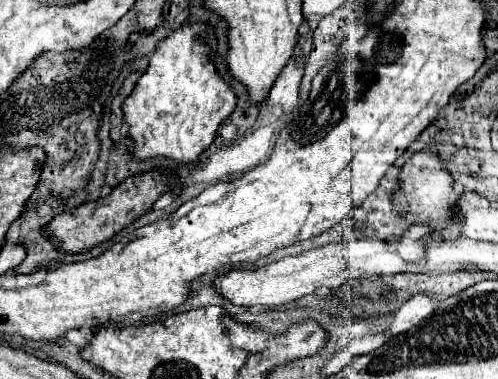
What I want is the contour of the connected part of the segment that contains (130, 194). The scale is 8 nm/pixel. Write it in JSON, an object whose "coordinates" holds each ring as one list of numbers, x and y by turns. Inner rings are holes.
{"coordinates":[[146,172,140,176,126,178,122,184,118,184,108,196,102,196,94,202,86,202,72,212,56,214,46,226,44,234,50,236,50,242,56,246,56,250,62,250,66,254,80,254,88,252,94,246,110,240,114,234,124,230,130,222,140,218,144,212,152,208,158,196,168,192,168,186,160,178,160,172]]}

